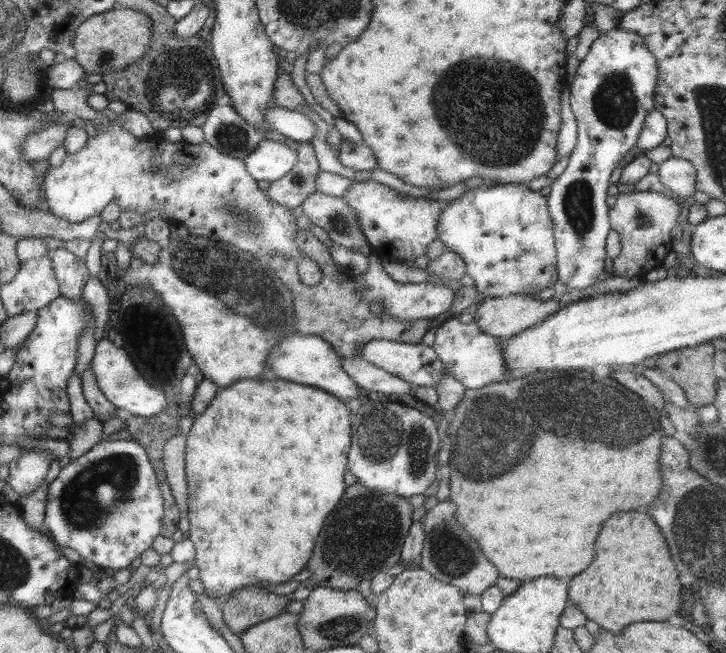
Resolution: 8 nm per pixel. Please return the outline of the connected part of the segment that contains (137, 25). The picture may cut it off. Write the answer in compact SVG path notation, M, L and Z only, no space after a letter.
M115 7L101 14L94 14L83 20L71 38L70 51L77 64L87 74L116 71L135 62L149 49L149 17L123 7Z

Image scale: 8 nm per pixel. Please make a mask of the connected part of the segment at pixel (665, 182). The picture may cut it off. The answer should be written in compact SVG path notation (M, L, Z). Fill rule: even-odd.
M670 157L658 166L659 170L656 173L666 191L682 199L693 195L696 190L695 170L687 160Z

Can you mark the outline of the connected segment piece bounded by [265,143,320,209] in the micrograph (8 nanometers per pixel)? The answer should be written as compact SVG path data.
M310 144L298 145L297 163L285 176L269 183L265 190L271 201L288 209L297 208L307 195L315 192L316 175L320 170L314 149Z

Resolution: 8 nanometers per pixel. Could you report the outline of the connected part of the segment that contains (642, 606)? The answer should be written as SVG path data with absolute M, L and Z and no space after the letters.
M617 512L603 522L595 540L593 562L569 582L568 601L601 629L619 632L623 626L665 620L681 606L679 580L665 540L651 518L639 512Z

